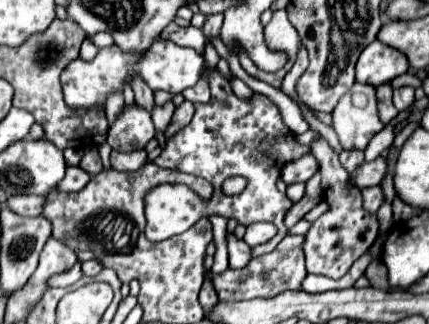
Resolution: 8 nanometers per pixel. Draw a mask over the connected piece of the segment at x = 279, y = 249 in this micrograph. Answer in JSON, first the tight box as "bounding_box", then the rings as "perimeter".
{"bounding_box":[205,235,307,301],"perimeter":[[[285,235],[285,239],[275,247],[275,251],[261,255],[259,259],[251,259],[251,263],[245,269],[239,269],[239,271],[227,269],[219,275],[207,271],[205,277],[211,279],[211,283],[215,283],[219,301],[243,301],[243,299],[255,299],[255,297],[273,297],[287,289],[297,291],[297,289],[301,289],[301,281],[307,275],[301,243],[303,243],[303,235]]]}

